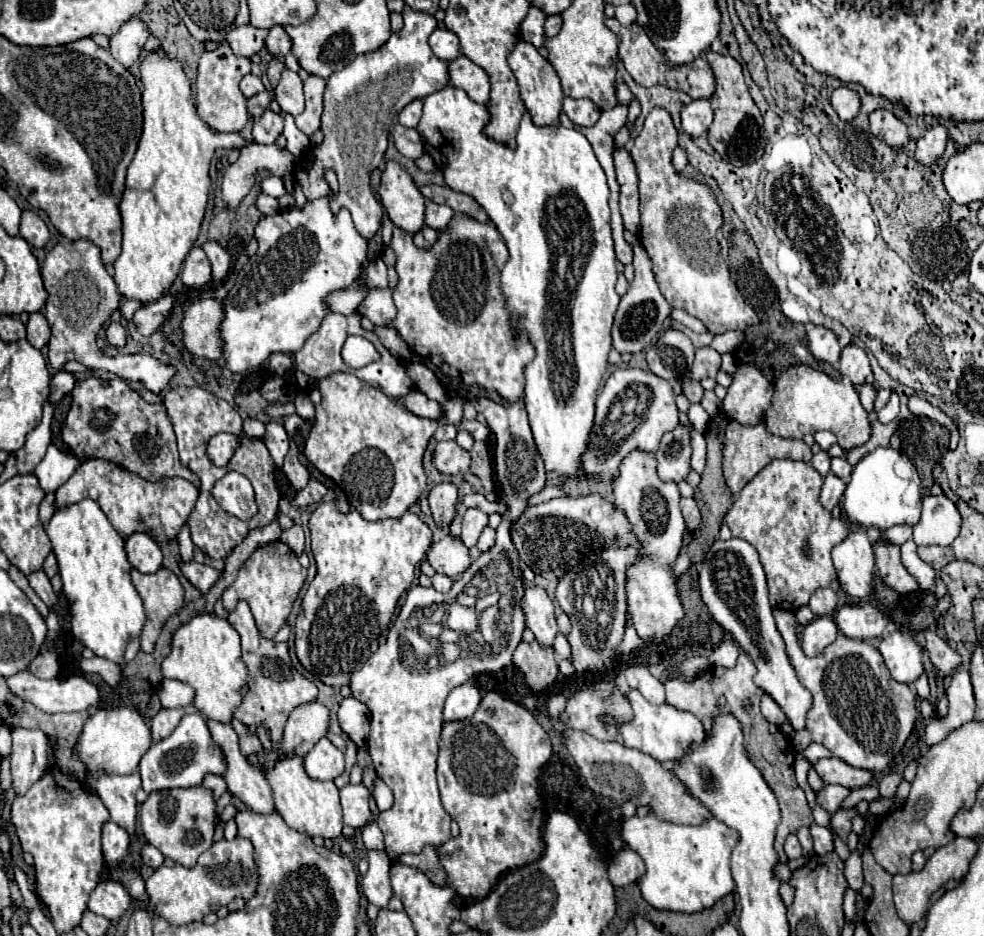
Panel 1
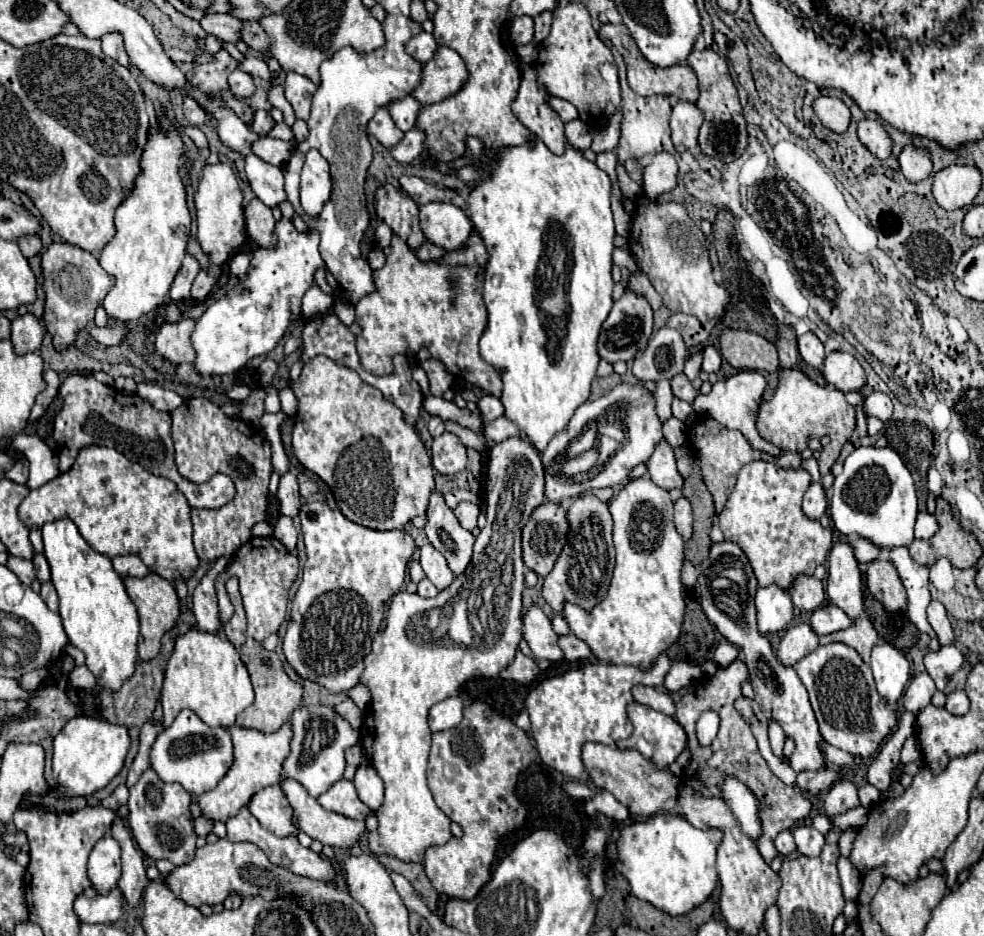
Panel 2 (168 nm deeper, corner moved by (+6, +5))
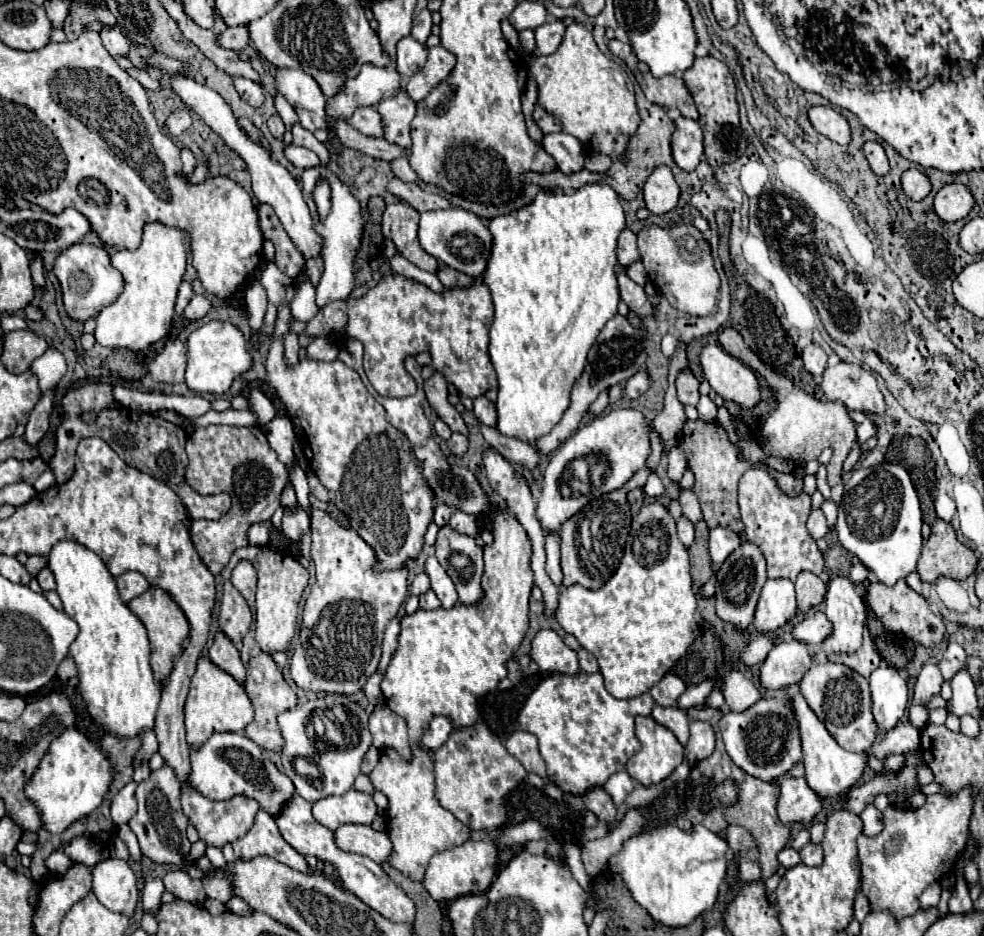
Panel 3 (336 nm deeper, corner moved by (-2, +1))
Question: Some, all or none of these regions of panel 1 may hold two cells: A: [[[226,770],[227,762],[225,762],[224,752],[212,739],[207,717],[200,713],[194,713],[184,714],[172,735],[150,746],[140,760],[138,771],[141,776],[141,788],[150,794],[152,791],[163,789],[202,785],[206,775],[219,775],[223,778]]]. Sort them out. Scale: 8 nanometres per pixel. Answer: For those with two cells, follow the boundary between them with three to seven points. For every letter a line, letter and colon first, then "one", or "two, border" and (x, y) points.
A: one

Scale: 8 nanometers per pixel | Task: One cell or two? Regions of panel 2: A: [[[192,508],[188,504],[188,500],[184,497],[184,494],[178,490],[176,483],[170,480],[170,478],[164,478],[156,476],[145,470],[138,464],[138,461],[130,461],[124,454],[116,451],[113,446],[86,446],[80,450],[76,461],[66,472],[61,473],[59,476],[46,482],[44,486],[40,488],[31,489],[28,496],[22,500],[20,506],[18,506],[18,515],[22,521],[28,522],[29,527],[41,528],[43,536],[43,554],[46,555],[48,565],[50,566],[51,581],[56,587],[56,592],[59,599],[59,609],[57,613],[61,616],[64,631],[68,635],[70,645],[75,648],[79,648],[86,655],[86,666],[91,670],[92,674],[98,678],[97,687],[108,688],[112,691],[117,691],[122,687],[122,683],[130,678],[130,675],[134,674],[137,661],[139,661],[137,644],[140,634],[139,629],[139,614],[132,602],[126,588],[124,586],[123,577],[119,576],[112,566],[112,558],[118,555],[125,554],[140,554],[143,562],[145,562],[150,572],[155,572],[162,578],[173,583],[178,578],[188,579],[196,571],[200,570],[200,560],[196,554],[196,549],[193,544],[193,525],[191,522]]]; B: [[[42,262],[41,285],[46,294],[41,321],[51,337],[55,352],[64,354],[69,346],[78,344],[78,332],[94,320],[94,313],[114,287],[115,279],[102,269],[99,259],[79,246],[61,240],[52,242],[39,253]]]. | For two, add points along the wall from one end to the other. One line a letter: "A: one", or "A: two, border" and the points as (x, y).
A: two, border (41, 527), (46, 521), (66, 514), (91, 547), (111, 558)
B: one

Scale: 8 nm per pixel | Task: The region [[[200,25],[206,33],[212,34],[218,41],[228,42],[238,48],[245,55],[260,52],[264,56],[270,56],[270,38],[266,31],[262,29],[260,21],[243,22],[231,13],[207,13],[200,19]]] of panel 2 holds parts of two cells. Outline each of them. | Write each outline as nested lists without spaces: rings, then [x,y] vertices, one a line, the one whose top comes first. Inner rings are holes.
[[[207,13],[200,19],[200,25],[206,33],[212,34],[218,41],[228,42],[245,55],[250,54],[251,48],[242,40],[241,34],[245,22],[231,13]]]
[[[260,21],[245,22],[241,34],[242,40],[251,48],[252,53],[260,52],[264,56],[270,56],[270,38],[262,29]]]

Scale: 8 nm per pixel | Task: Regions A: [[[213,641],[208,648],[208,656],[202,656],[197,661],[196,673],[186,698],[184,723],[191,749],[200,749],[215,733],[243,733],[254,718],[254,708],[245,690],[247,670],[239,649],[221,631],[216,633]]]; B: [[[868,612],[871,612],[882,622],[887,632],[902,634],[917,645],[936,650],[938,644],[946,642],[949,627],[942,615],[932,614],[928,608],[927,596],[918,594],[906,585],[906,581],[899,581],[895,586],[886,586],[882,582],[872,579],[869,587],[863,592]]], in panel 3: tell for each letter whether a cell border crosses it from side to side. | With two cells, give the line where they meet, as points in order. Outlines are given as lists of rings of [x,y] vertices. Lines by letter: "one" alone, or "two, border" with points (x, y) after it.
A: two, border (207, 656), (220, 669), (244, 685)
B: one

